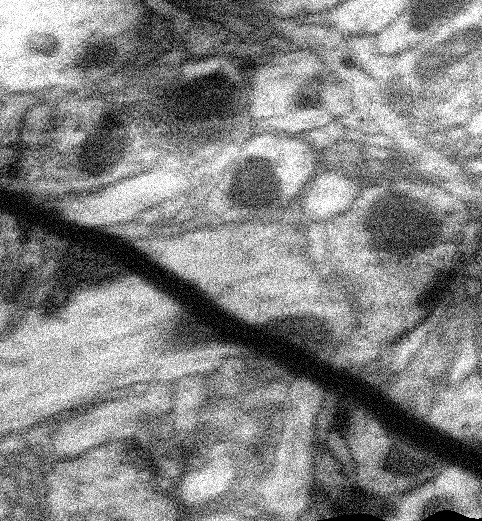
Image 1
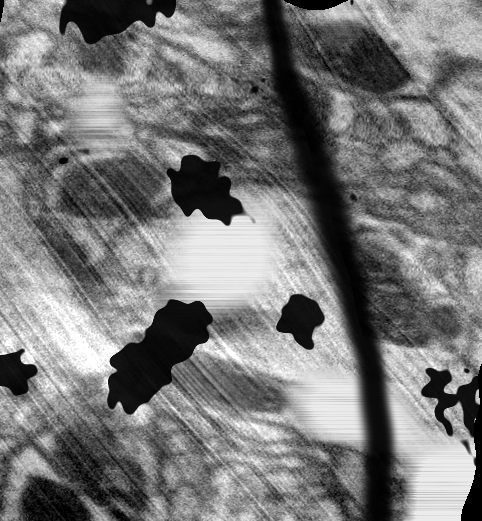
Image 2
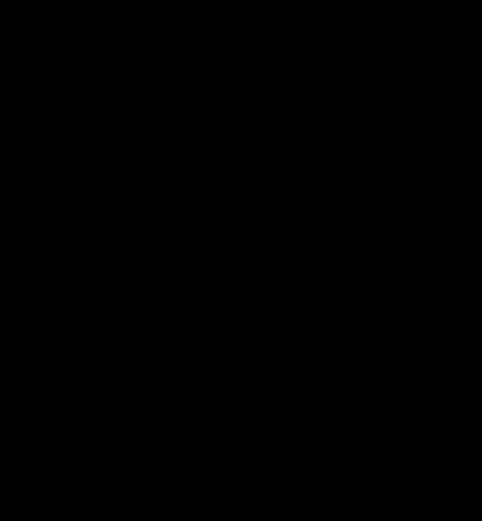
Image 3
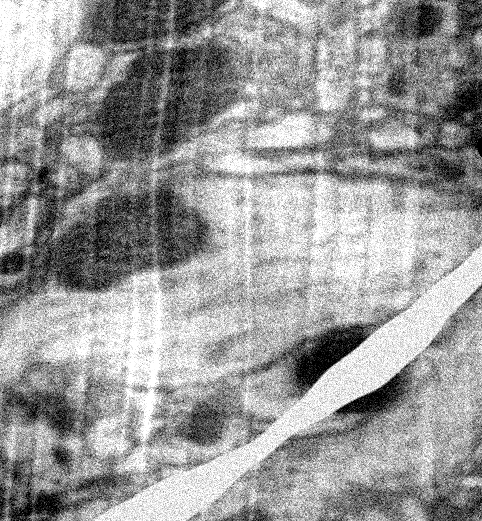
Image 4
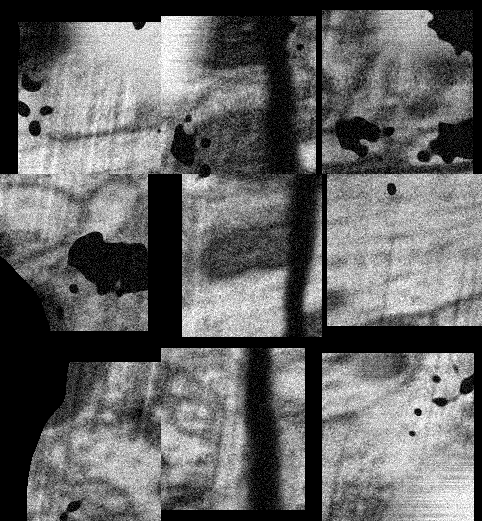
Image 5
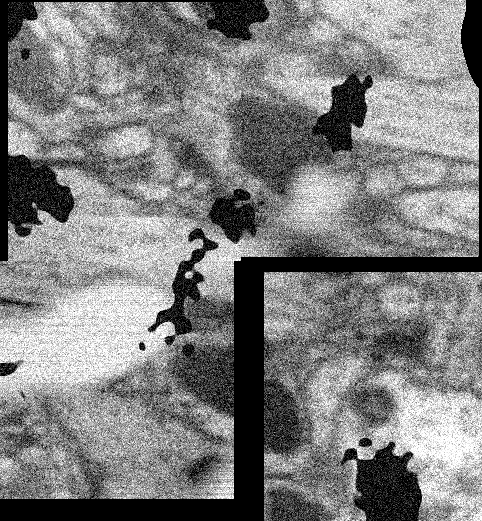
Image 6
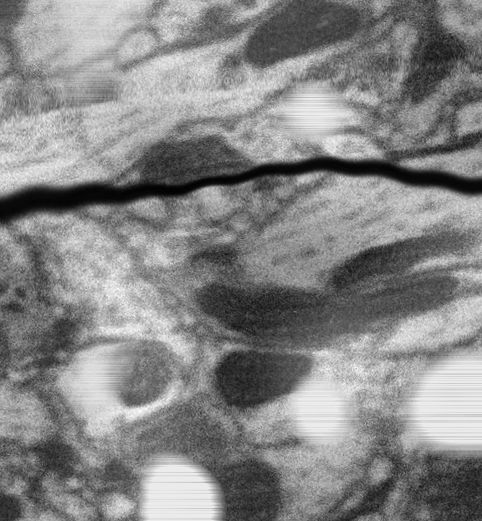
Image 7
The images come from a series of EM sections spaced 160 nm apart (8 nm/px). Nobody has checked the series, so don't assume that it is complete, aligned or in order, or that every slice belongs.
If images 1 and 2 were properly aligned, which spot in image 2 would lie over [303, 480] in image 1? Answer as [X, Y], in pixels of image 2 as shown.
[210, 500]

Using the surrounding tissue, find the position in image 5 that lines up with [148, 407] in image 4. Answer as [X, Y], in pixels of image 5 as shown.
[225, 406]

